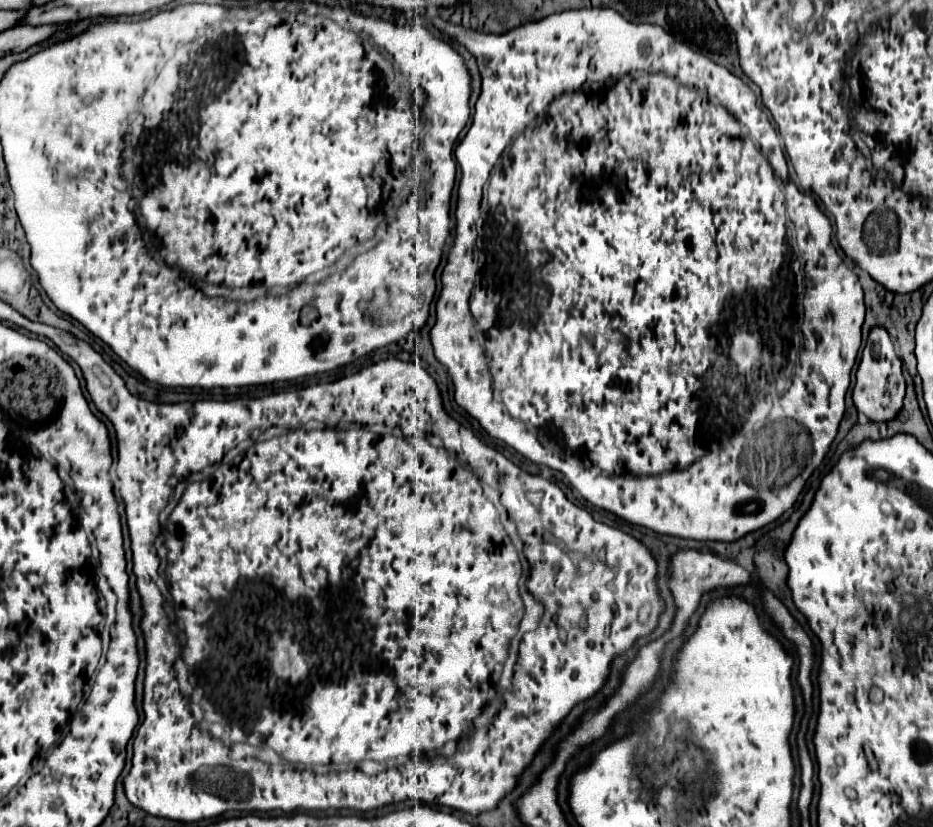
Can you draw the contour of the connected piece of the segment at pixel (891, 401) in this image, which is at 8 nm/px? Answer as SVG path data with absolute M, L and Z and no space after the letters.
M874 327L868 335L862 361L856 373L856 385L854 385L854 403L862 415L866 415L870 421L888 421L894 419L896 413L902 407L904 399L904 377L902 377L902 361L894 351L894 345L890 341L888 331L884 327Z

